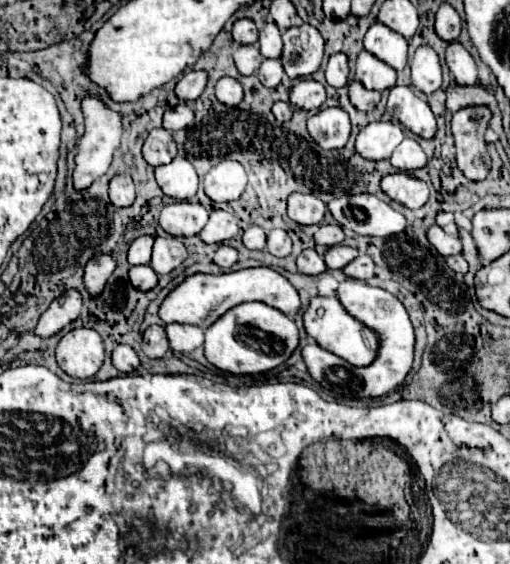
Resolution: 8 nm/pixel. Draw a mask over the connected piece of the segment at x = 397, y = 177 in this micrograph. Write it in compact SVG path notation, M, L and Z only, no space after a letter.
M405 171L385 175L385 179L381 179L381 189L389 199L393 199L409 209L419 209L429 199L427 183Z

